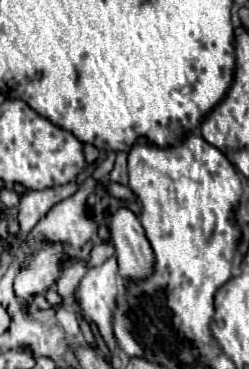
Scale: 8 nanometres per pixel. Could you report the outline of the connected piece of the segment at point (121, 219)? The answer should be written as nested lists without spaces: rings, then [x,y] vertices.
[[[113,208],[109,234],[117,252],[119,274],[123,278],[143,278],[151,270],[151,246],[147,246],[137,214],[129,208]]]

